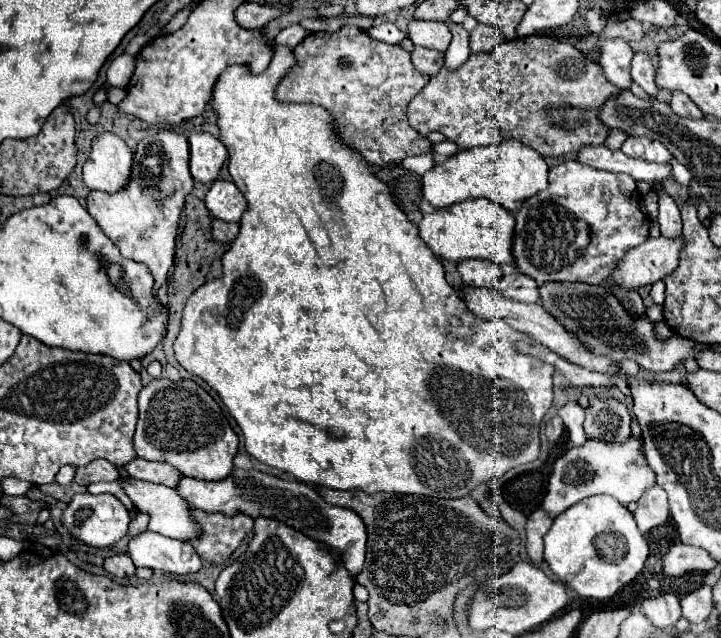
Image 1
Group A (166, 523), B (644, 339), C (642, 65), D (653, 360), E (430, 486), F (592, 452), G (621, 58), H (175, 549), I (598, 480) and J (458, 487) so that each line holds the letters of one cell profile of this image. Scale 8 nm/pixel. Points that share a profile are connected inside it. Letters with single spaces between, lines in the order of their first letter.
A
B D
C
E J
F I
G
H

